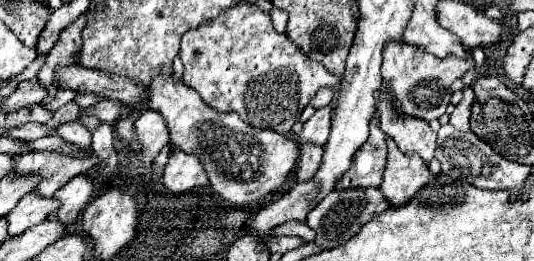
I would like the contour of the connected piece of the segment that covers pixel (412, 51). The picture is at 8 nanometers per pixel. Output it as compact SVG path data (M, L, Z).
M390 42L384 48L382 82L386 86L386 94L392 98L392 108L396 110L396 114L434 120L446 112L452 94L450 84L462 78L470 68L474 68L474 60L460 60L460 58L440 60L416 46L408 46L404 42Z

